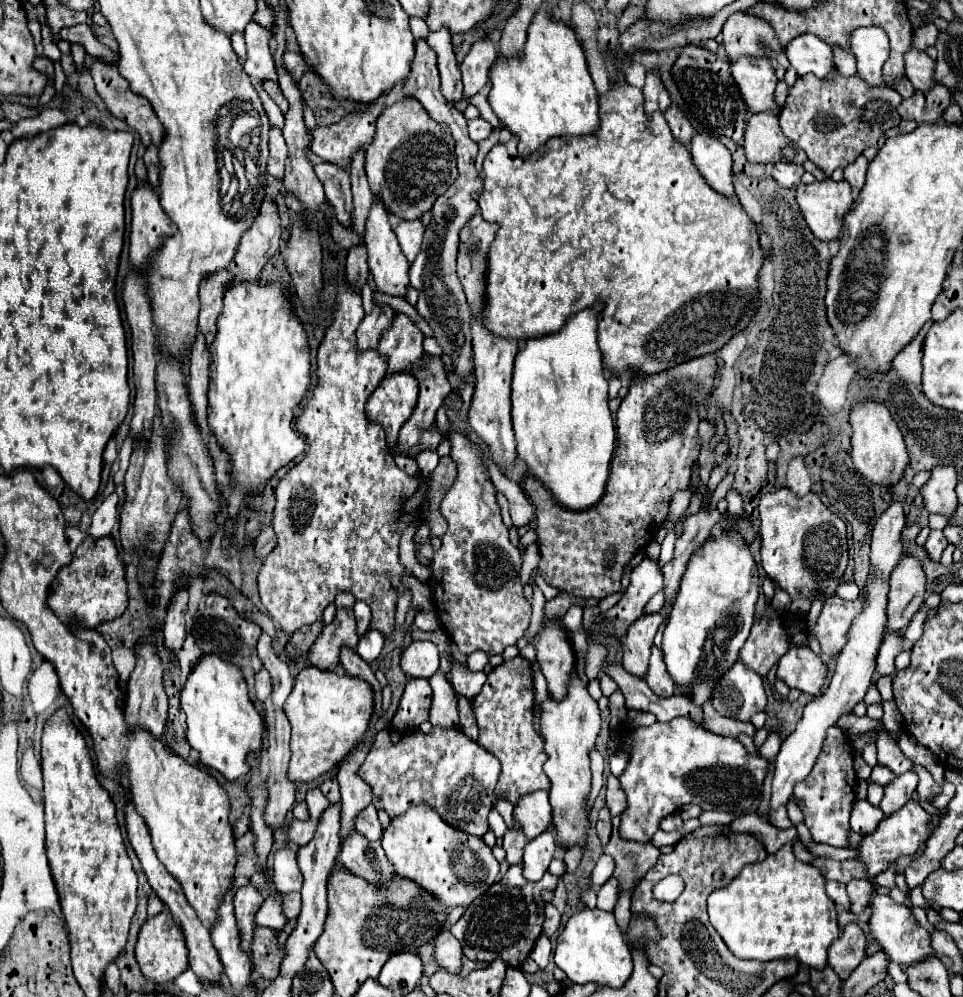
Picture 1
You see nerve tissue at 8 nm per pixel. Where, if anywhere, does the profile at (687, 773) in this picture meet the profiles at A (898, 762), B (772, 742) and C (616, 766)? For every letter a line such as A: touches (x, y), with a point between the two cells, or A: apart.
A: apart
B: touches (764, 757)
C: touches (627, 761)

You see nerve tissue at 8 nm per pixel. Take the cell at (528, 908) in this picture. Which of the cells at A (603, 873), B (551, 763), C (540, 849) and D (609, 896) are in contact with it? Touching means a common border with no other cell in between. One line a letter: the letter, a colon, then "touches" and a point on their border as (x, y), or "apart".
A: apart
B: apart
C: touches (527, 878)
D: apart

